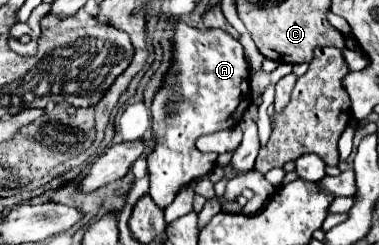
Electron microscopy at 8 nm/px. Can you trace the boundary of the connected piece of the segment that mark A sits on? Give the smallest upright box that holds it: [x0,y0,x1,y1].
[147,21,251,207]

